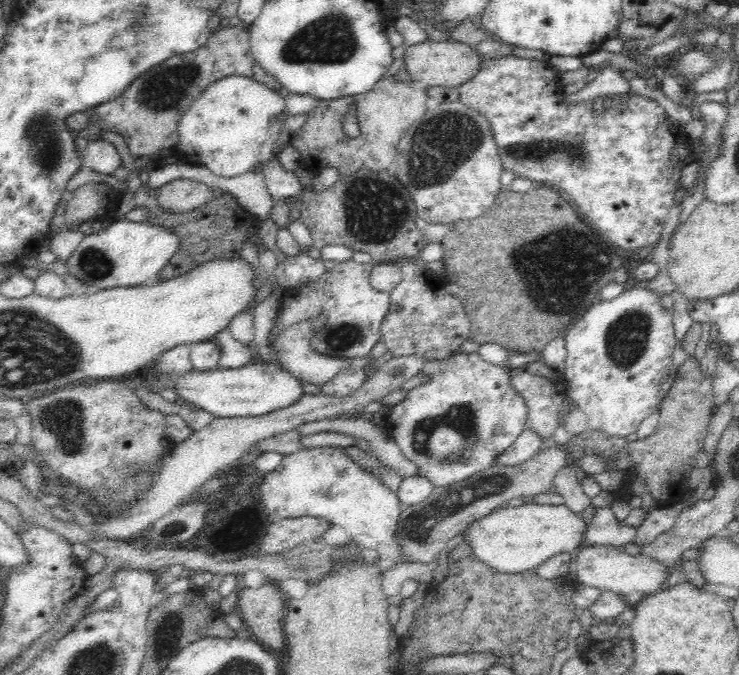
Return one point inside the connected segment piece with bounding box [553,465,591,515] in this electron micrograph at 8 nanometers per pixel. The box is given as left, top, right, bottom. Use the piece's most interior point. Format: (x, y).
(567, 481)

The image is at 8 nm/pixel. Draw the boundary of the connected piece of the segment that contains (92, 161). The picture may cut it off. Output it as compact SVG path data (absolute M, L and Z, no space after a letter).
M97 137L89 141L80 155L84 166L104 175L113 175L121 165L116 148L109 141Z

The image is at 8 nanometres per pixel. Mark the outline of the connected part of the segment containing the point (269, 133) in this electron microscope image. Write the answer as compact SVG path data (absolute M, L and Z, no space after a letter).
M234 75L220 78L203 92L204 94L196 98L196 102L184 112L184 116L178 121L179 142L176 144L175 153L179 159L185 159L194 165L204 165L216 176L231 178L251 171L254 166L259 166L275 155L274 142L279 137L278 134L288 117L285 98L252 78Z

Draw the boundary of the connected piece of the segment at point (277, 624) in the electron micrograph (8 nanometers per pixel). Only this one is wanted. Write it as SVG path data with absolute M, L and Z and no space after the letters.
M268 581L260 588L239 588L236 610L240 614L248 634L271 650L286 647L283 618L287 603L282 600L277 584Z

